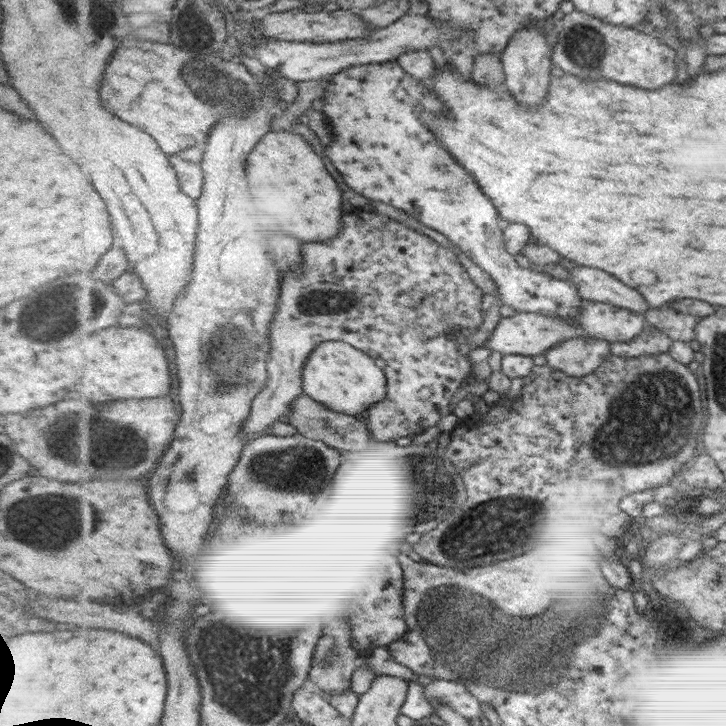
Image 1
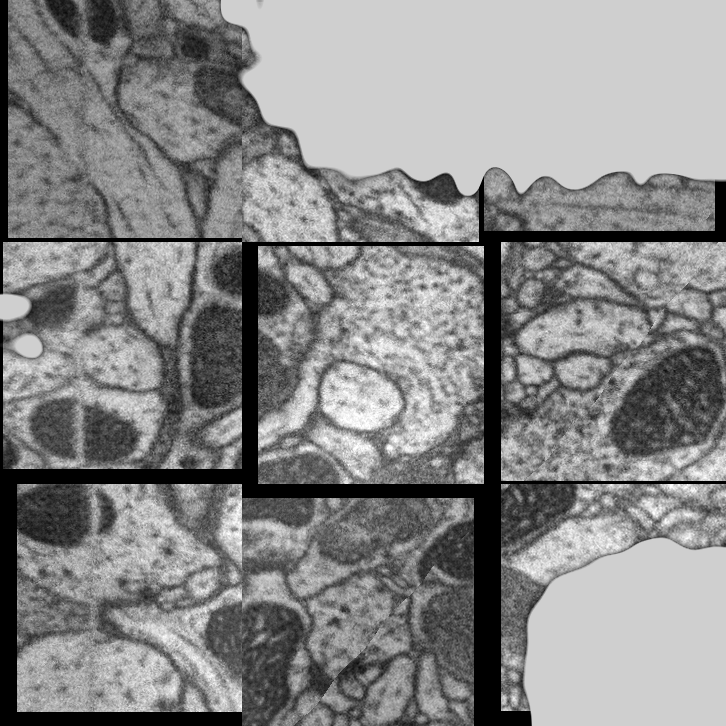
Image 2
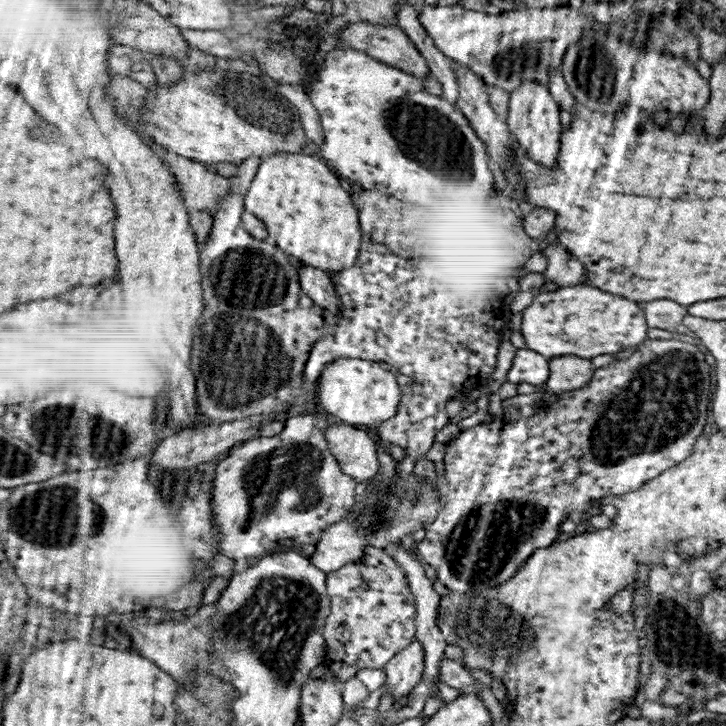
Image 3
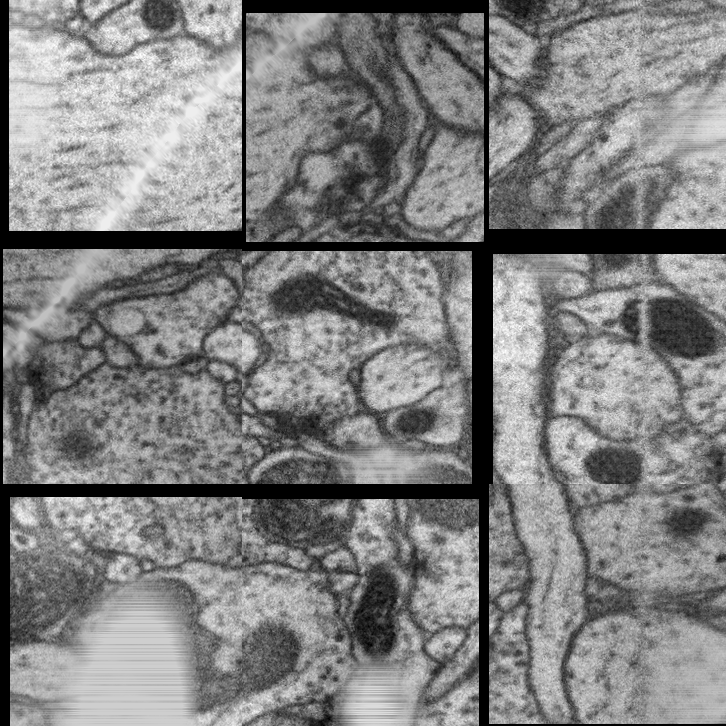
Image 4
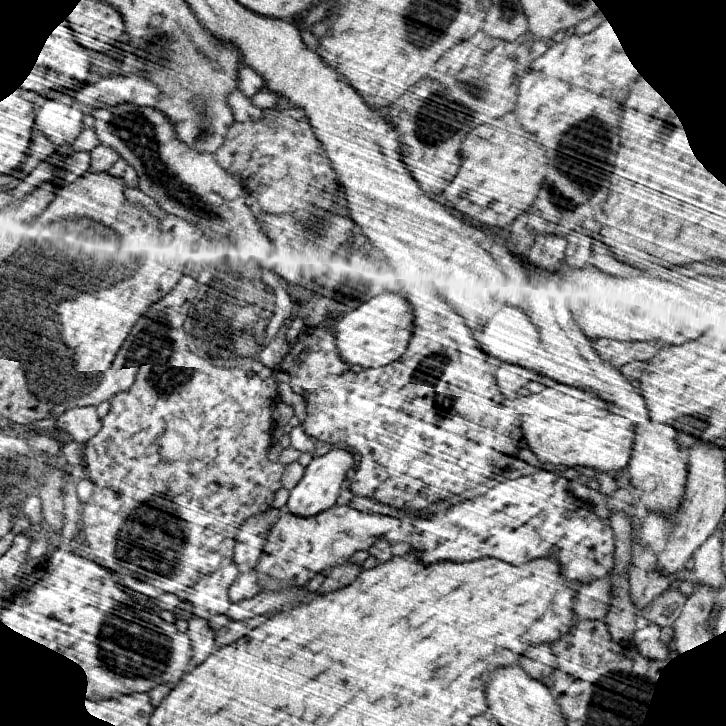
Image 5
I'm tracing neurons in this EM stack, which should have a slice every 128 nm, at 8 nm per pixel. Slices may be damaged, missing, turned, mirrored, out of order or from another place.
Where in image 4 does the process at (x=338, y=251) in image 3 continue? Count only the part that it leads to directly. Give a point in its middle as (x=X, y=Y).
(x=459, y=174)

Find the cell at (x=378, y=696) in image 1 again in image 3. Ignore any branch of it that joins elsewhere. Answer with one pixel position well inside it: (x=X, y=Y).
(x=406, y=670)

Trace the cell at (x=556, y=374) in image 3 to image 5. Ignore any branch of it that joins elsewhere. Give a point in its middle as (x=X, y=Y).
(x=251, y=538)

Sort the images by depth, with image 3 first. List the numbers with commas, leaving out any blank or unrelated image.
3, 2, 1, 5, 4

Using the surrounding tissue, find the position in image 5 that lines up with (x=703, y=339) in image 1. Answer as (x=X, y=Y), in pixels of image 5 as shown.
(x=180, y=638)

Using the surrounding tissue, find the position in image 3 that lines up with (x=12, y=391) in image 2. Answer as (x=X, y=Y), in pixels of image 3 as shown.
(x=16, y=397)

